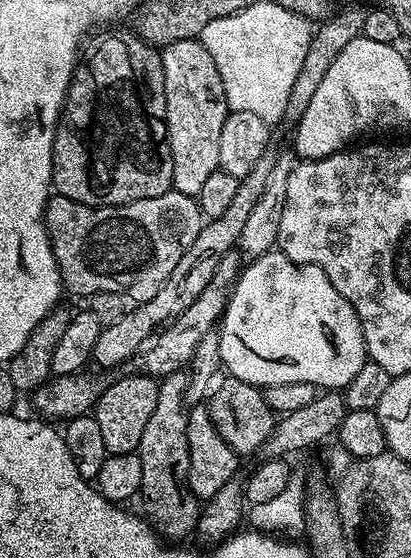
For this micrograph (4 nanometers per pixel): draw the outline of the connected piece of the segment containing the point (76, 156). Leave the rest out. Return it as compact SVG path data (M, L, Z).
M138 34L107 35L95 47L95 52L87 59L87 64L78 66L71 78L71 87L67 90L67 101L63 105L63 114L59 120L59 128L55 130L55 152L53 153L53 187L58 194L69 197L78 203L90 207L120 207L133 201L161 197L161 193L172 190L173 157L171 147L167 144L167 118L165 117L165 73L163 72L163 56L152 44L139 38Z

